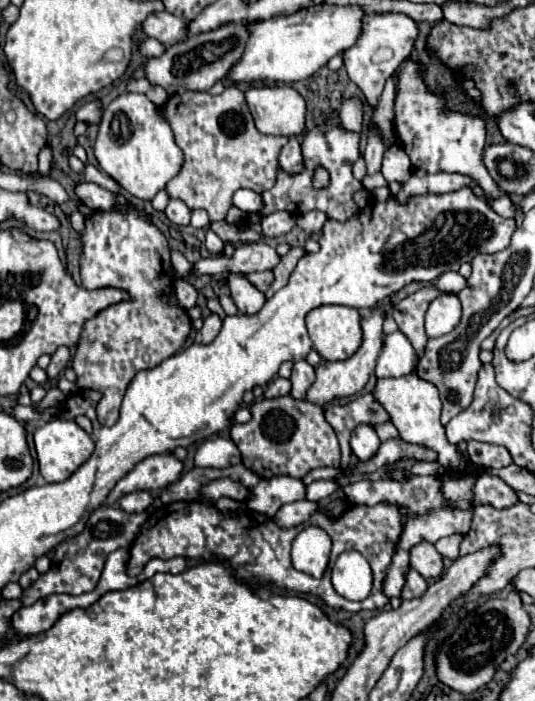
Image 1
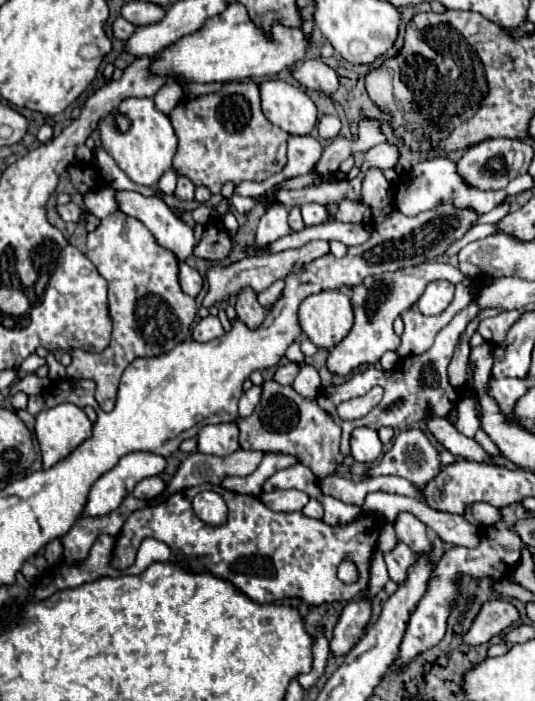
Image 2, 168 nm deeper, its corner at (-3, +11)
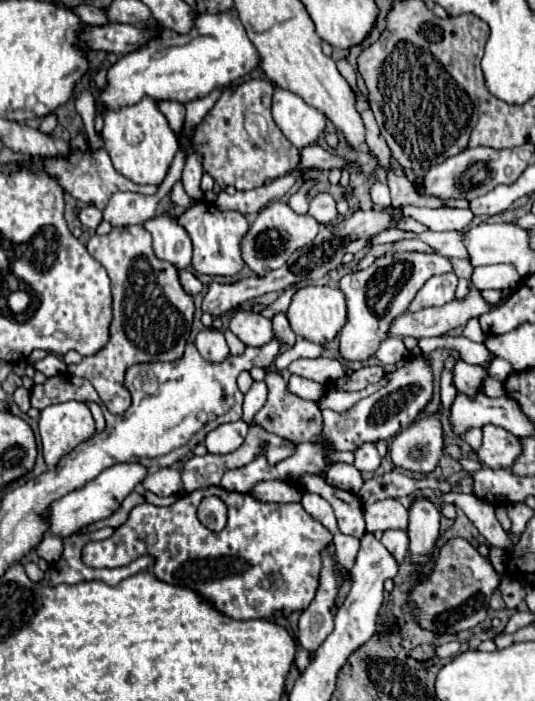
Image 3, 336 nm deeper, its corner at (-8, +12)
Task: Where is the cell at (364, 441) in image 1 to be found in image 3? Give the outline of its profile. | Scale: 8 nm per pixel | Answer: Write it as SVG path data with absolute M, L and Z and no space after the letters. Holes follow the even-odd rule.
M362 444L354 454L356 454L354 466L360 472L374 472L380 466L380 456L374 444Z

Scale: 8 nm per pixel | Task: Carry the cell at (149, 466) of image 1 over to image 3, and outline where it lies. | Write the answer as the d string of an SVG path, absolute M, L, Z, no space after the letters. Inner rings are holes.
M114 464L112 468L106 468L96 478L92 478L84 488L70 492L68 496L62 496L60 500L52 502L52 508L48 508L48 532L66 538L88 524L108 518L114 510L118 510L122 500L136 488L136 484L144 480L144 476L146 468L140 464Z

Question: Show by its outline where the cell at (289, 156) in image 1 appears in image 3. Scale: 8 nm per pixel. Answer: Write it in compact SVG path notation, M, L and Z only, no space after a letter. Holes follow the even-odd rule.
M314 144L314 146L306 146L300 150L302 158L300 158L300 166L304 168L322 168L322 170L330 170L330 168L340 168L346 170L348 168L348 160L336 154L330 154L328 150L324 150L322 146Z

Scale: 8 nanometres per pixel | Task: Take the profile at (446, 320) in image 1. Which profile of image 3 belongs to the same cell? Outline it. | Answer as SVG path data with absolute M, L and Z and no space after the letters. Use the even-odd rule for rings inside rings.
M446 272L440 276L432 276L416 294L412 304L408 306L408 312L418 312L428 306L444 306L446 302L452 302L456 292L458 278L454 272Z

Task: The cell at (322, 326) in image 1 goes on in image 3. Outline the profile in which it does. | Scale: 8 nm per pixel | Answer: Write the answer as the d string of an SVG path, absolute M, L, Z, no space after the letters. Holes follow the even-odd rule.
M318 284L302 286L292 296L286 316L288 316L290 328L298 336L302 336L304 340L310 340L310 342L326 344L336 338L336 334L342 330L342 326L346 322L346 298L338 288L332 288L332 286L318 286Z

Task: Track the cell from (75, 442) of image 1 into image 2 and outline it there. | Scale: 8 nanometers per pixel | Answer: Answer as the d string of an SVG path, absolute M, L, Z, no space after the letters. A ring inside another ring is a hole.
M63 403L43 409L35 421L35 437L41 447L43 467L49 469L69 457L85 439L91 437L91 421L77 405Z

